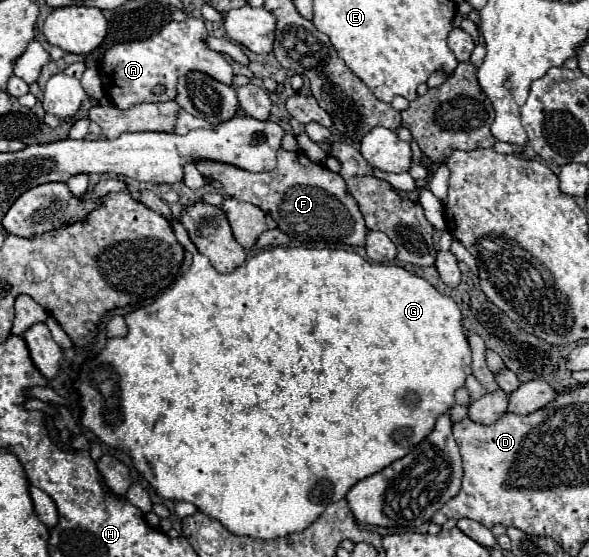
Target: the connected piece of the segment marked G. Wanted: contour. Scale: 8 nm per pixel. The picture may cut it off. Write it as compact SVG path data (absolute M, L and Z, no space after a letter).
M271 247L271 249L265 249L265 251L257 253L257 255L253 255L243 265L239 265L237 269L233 269L231 273L225 273L225 275L221 275L219 271L215 271L211 267L209 259L197 251L193 255L193 263L191 263L189 271L179 276L177 281L167 288L161 297L157 297L151 305L133 309L131 313L127 313L125 323L127 323L127 329L129 329L127 335L125 337L117 337L117 339L109 339L107 345L95 357L85 359L83 365L81 365L81 369L79 369L79 377L75 381L75 389L79 393L79 405L81 405L79 423L87 431L91 431L97 441L101 441L101 443L105 443L105 445L109 445L113 449L125 451L133 459L133 465L135 465L137 473L157 491L159 497L169 499L169 501L187 501L187 503L193 503L201 513L205 513L211 519L219 521L231 533L235 533L235 535L249 535L249 537L257 537L257 539L277 539L277 537L283 537L283 535L307 529L313 521L317 521L317 517L325 511L327 505L343 499L347 495L347 491L357 481L361 481L361 479L365 479L365 477L369 477L369 475L385 469L393 461L405 457L423 437L427 437L433 431L435 419L441 413L445 413L445 411L449 411L453 407L453 403L455 403L455 397L453 397L455 389L463 387L465 377L471 373L471 349L469 349L469 343L467 343L465 333L463 333L461 311L459 311L459 307L455 305L455 301L451 297L441 295L425 279L421 279L421 277L405 271L403 267L397 267L397 265L377 265L377 263L371 263L371 261L363 259L361 255L357 255L353 251L343 251L343 249L321 249L319 251L319 249L307 249L307 247Z

